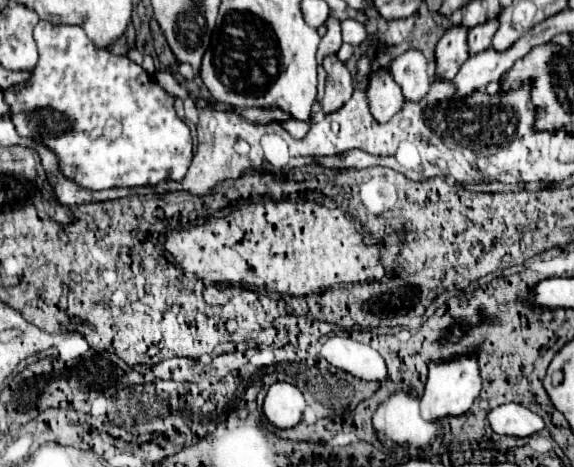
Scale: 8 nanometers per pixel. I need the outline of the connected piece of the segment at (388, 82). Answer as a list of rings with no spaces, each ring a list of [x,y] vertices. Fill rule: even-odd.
[[[379,68],[373,70],[367,78],[367,102],[371,108],[371,114],[375,116],[377,122],[387,122],[395,112],[401,110],[405,98],[393,76]]]

